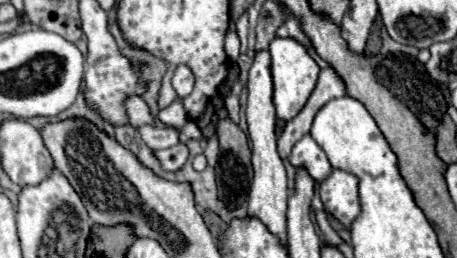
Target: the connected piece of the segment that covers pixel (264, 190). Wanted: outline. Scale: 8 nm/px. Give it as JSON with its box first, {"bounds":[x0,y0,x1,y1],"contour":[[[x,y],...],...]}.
{"bounds":[246,52,288,242],"contour":[[[258,52],[250,68],[246,118],[248,118],[248,132],[250,132],[250,142],[252,142],[252,168],[254,168],[254,180],[252,180],[250,198],[248,198],[248,214],[260,218],[272,234],[276,234],[282,242],[286,242],[288,186],[286,186],[286,168],[276,150],[276,134],[274,134],[276,112],[274,112],[274,102],[272,102],[272,74],[270,74],[268,52]]]}

